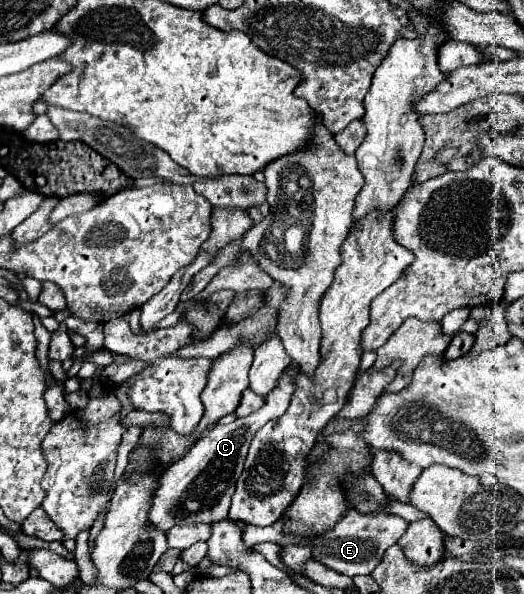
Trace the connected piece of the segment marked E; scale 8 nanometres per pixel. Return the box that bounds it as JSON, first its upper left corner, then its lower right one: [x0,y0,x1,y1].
[314,509,408,577]

